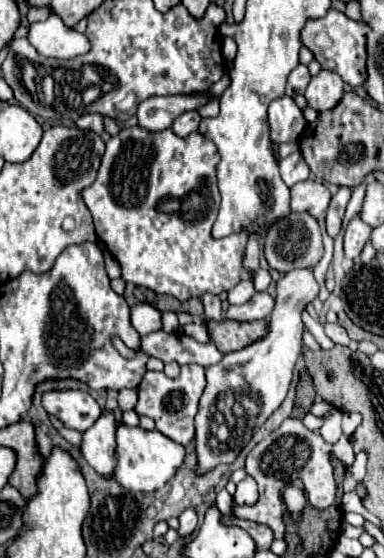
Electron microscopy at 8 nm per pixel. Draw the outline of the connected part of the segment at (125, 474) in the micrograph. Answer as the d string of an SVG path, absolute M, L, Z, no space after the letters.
M122 425L116 431L118 443L118 465L116 465L116 481L126 491L134 493L152 493L160 489L174 473L180 469L184 461L184 447L162 435L160 431L144 431L142 427L128 427Z

